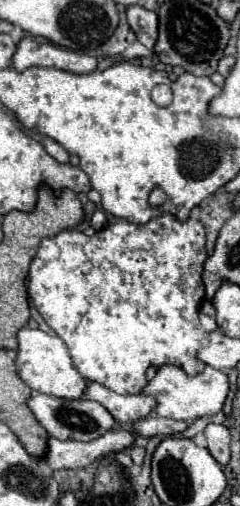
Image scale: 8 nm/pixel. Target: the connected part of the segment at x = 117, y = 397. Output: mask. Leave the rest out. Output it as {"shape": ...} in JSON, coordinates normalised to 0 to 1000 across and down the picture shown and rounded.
{"shape":[[[408,755],[367,759],[350,787],[417,794],[508,838],[575,834],[575,830],[608,826],[650,806],[650,791],[633,783],[608,783],[608,779],[508,783],[508,779],[483,779]]]}

